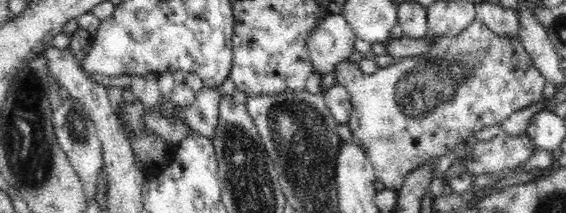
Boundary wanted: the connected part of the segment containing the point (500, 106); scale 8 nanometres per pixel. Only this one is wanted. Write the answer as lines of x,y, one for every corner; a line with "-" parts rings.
476,18
466,29
463,29
456,37
436,37
431,39
431,48
428,52
412,57
403,57
396,59
390,65
385,68
378,68
374,73
362,73
359,70
359,65
348,59
341,61
336,65
336,69
333,71
335,75
336,84
340,84
350,92
350,102
352,102
352,109
350,109
350,121
348,121
348,127
352,132
352,141
359,145
366,154
366,157
373,165
375,177
378,181
381,181
386,189
392,191
400,191
406,177
414,171
417,167
420,167
422,163
426,161
432,161
438,157
442,157
452,153
456,145
460,145
463,141
466,141
468,137
476,135
480,129
484,127
490,127
490,125
501,125
504,119
508,119
512,113
516,111
522,111
530,105
543,100
542,89
547,83
540,75
540,72
536,69
530,54
525,50
524,44
518,37
510,37
504,35
504,37
494,33
486,24
482,23

